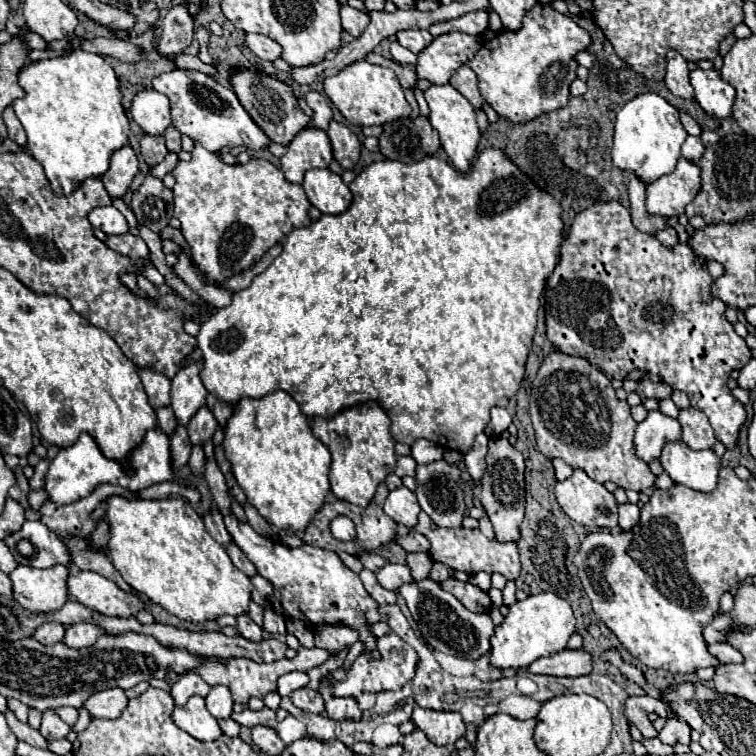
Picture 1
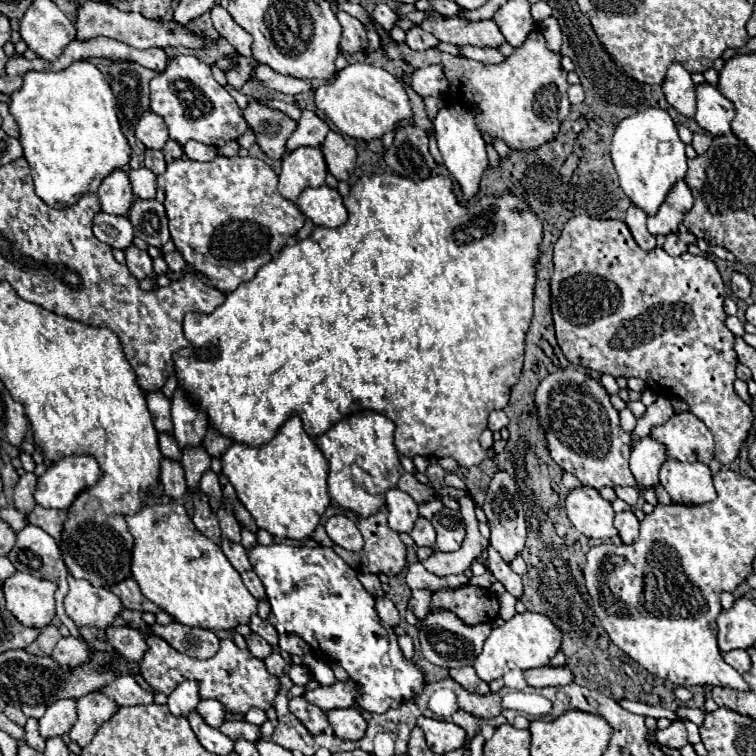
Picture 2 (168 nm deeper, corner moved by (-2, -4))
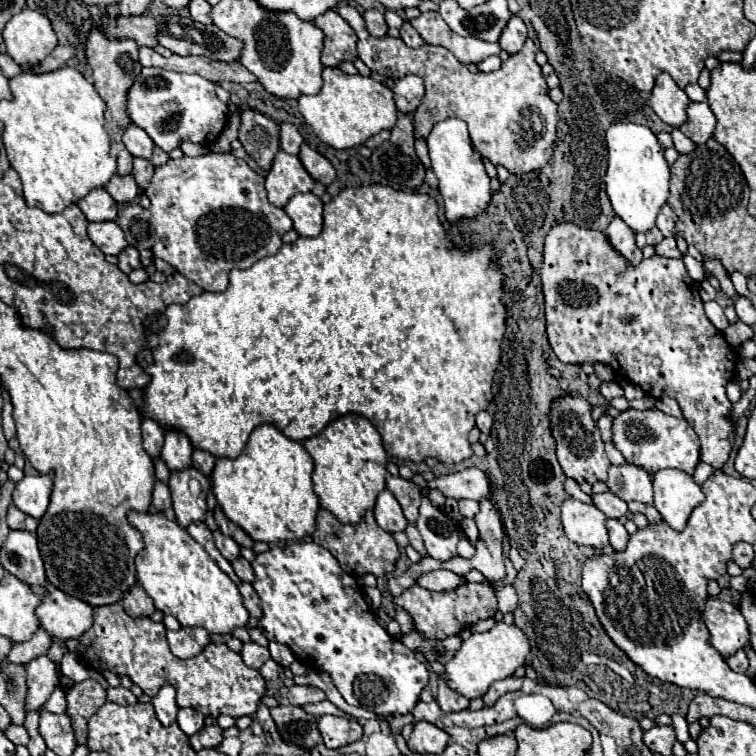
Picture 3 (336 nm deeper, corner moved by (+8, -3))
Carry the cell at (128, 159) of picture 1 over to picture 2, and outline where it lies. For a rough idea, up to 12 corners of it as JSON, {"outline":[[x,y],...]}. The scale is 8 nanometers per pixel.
{"outline":[[126,170],[102,180],[102,212],[126,216],[134,202]]}

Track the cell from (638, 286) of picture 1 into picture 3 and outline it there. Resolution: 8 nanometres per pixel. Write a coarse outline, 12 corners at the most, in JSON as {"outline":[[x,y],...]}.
{"outline":[[558,223],[540,269],[562,363],[676,399],[728,461],[736,353],[682,259]]}

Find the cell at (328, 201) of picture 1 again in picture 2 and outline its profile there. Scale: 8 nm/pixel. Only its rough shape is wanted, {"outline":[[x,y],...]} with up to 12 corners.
{"outline":[[330,186],[306,188],[296,206],[316,226],[338,228],[348,218]]}

